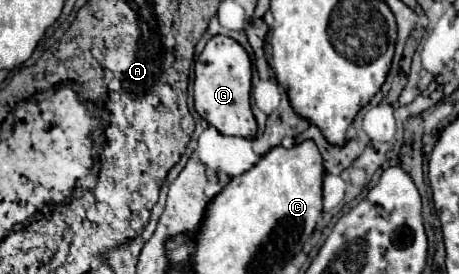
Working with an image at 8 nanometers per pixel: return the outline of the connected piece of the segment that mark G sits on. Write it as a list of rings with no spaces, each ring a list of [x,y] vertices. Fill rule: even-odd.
[[[225,35],[211,37],[195,61],[193,81],[195,111],[221,135],[253,139],[257,133],[257,121],[251,113],[249,93],[251,93],[251,59],[247,51],[231,37]]]

